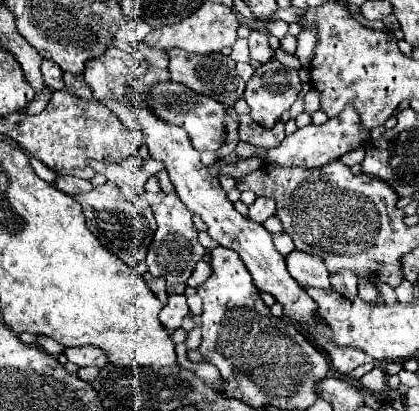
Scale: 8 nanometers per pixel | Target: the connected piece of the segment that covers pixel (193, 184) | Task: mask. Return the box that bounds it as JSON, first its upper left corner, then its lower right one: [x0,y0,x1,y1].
[135,105,371,375]

